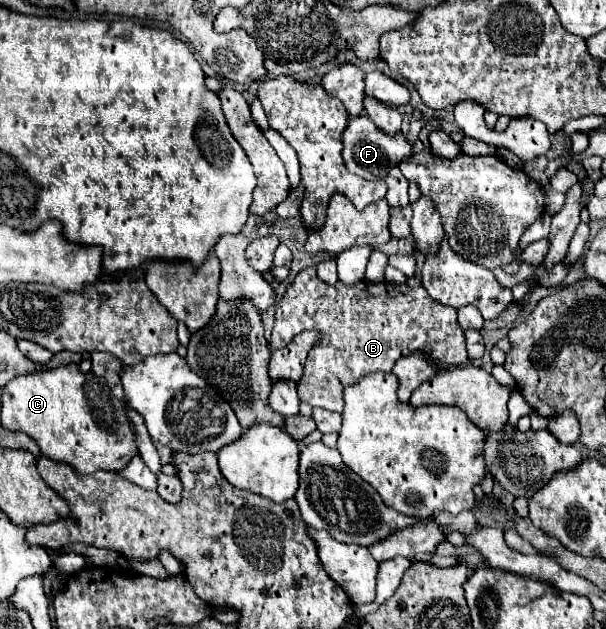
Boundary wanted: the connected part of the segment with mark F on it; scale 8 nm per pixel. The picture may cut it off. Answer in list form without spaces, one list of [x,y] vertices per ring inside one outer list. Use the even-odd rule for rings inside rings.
[[[357,116],[349,120],[343,132],[343,146],[345,166],[349,168],[349,172],[365,180],[383,180],[385,174],[389,174],[389,170],[401,162],[401,158],[409,158],[413,154],[413,146],[405,140],[401,132],[395,136],[387,136],[381,130],[377,130],[367,116]]]

